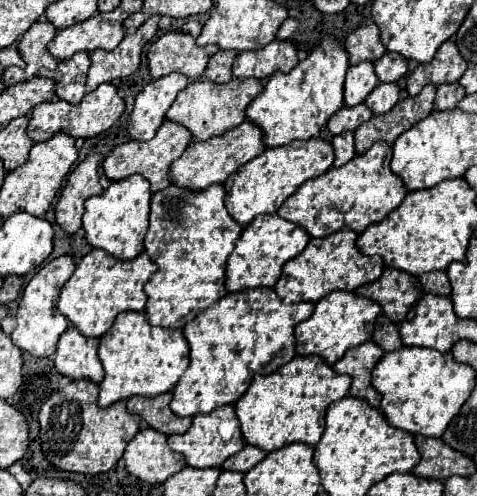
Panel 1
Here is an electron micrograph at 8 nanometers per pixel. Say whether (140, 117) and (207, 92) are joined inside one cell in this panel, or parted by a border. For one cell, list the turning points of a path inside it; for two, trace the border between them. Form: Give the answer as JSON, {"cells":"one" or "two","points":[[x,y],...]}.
{"cells":"two","points":[[166,120],[166,111],[170,109],[170,107],[175,103],[176,97],[191,82]]}

